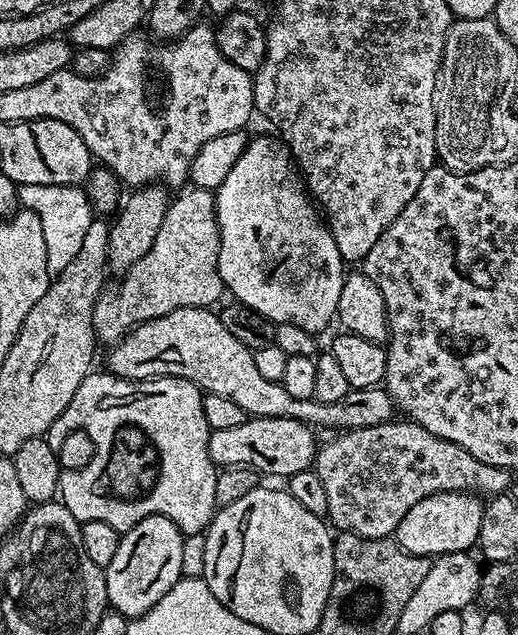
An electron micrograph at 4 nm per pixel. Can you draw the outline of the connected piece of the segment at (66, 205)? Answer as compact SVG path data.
M28 184L18 186L18 200L25 209L36 212L44 231L44 249L48 252L48 272L51 276L64 272L68 263L84 244L88 224L92 221L90 200L82 186L57 186L56 184Z

